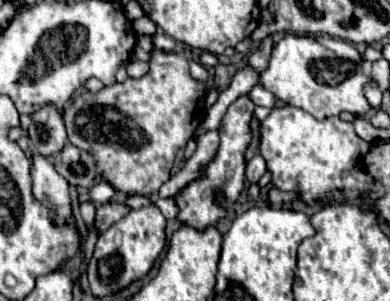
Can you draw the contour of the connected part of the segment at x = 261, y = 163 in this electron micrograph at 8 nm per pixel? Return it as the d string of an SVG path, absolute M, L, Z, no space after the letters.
M255 155L253 159L247 161L247 173L245 175L247 175L249 183L257 183L265 171L267 171L267 165L265 165L265 159L261 155Z

